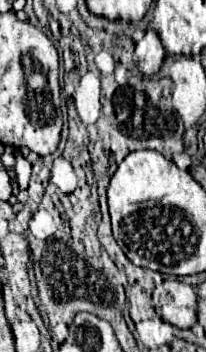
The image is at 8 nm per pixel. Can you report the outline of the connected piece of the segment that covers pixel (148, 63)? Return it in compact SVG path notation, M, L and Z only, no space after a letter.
M148 28L144 32L144 38L136 44L136 52L134 52L138 70L146 76L156 74L164 62L164 56L166 56L166 50L162 46L160 36L152 28Z

